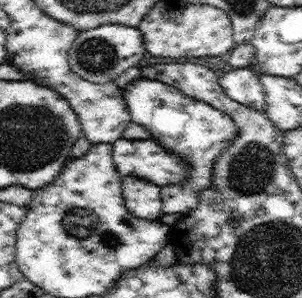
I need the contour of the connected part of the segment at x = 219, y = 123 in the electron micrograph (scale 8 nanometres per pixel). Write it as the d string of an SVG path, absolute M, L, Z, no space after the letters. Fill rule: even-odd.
M139 77L123 89L131 122L144 126L166 150L187 162L189 175L178 184L161 186L164 214L188 214L199 206L201 189L213 188L214 163L219 154L239 135L231 116L194 97L189 97L162 81Z

